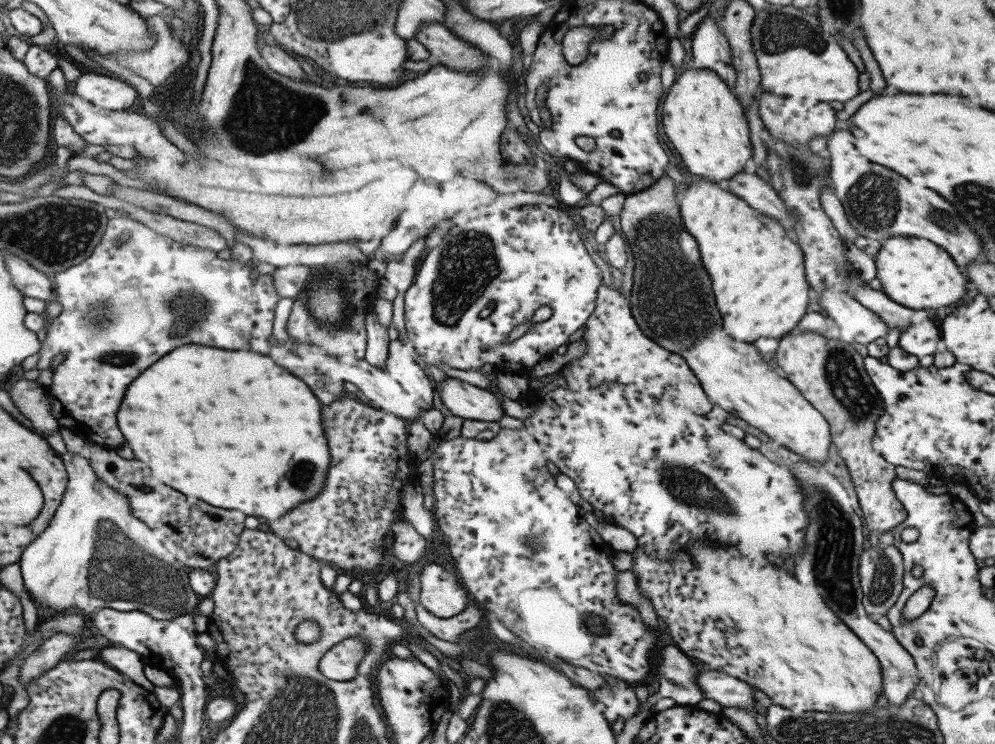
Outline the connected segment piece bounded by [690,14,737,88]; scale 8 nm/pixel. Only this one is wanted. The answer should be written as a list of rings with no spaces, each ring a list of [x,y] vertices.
[[[707,14],[695,28],[695,31],[690,36],[690,46],[692,46],[693,68],[707,68],[713,70],[720,75],[720,78],[727,82],[731,88],[735,87],[737,74],[732,64],[731,46],[729,45],[726,35],[718,27],[713,17]]]

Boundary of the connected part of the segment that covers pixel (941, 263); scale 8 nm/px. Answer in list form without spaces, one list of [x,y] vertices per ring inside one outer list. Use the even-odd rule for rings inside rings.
[[[902,236],[888,238],[883,242],[876,256],[875,264],[876,277],[881,282],[882,291],[897,304],[906,306],[906,308],[915,312],[929,310],[933,313],[939,308],[947,306],[958,307],[960,302],[966,303],[970,294],[972,294],[966,287],[967,280],[958,269],[959,266],[954,262],[954,259],[948,254],[948,251],[924,238],[902,238]]]

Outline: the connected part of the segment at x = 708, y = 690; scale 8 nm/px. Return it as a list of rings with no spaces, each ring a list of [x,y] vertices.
[[[707,667],[702,674],[698,674],[698,687],[705,698],[715,700],[722,707],[734,706],[734,708],[753,710],[756,704],[752,691],[755,688],[722,670],[712,670]]]

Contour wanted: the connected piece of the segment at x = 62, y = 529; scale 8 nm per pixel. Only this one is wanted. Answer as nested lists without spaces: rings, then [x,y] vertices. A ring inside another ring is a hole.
[[[67,452],[61,456],[61,459],[63,460],[65,469],[67,470],[68,477],[67,487],[64,491],[63,497],[61,498],[61,503],[57,506],[53,517],[49,520],[45,529],[40,531],[40,534],[37,534],[37,537],[33,541],[30,541],[28,546],[24,547],[23,553],[21,554],[18,562],[21,568],[24,588],[31,597],[31,600],[35,603],[35,607],[38,608],[38,612],[40,612],[42,616],[50,618],[52,614],[56,615],[61,612],[80,612],[81,614],[84,614],[96,612],[97,609],[108,607],[122,612],[140,610],[158,619],[178,618],[179,616],[184,616],[185,614],[191,614],[194,619],[196,632],[198,634],[207,632],[207,625],[209,624],[210,618],[205,615],[201,615],[200,613],[196,613],[198,598],[195,596],[195,592],[189,585],[190,568],[180,564],[175,556],[167,550],[166,546],[154,538],[154,532],[152,532],[146,524],[142,524],[140,519],[136,518],[131,513],[129,500],[125,494],[120,494],[117,490],[110,488],[96,476],[96,473],[93,472],[89,460],[84,453]]]

